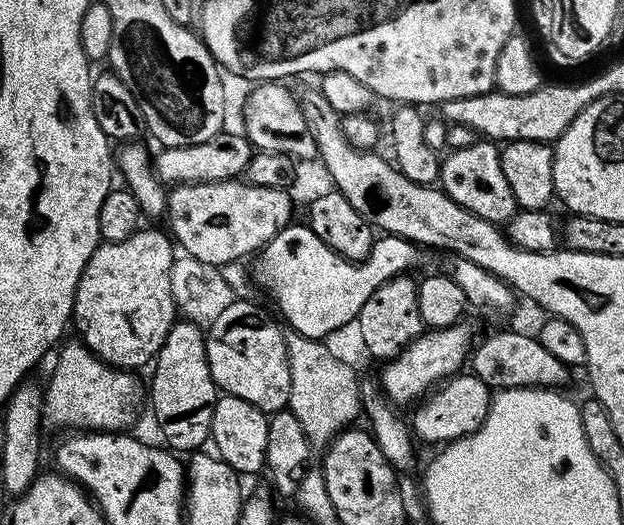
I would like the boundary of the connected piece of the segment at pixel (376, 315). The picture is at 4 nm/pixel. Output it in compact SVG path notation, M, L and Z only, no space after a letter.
M406 273L391 277L391 281L383 281L371 297L367 297L363 309L359 309L357 321L361 332L364 334L364 342L370 356L388 361L394 359L399 352L411 341L420 337L422 331L426 330L423 317L419 317L419 289L418 280L412 279L412 274Z

